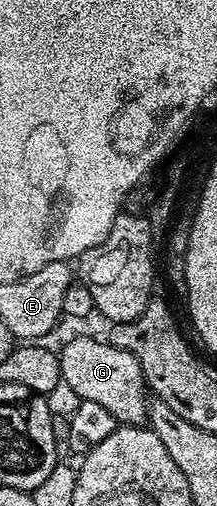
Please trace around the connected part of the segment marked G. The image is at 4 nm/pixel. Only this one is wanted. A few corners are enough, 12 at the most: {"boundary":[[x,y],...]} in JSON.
{"boundary":[[110,341],[58,351],[62,382],[119,424],[148,421],[141,364]]}

